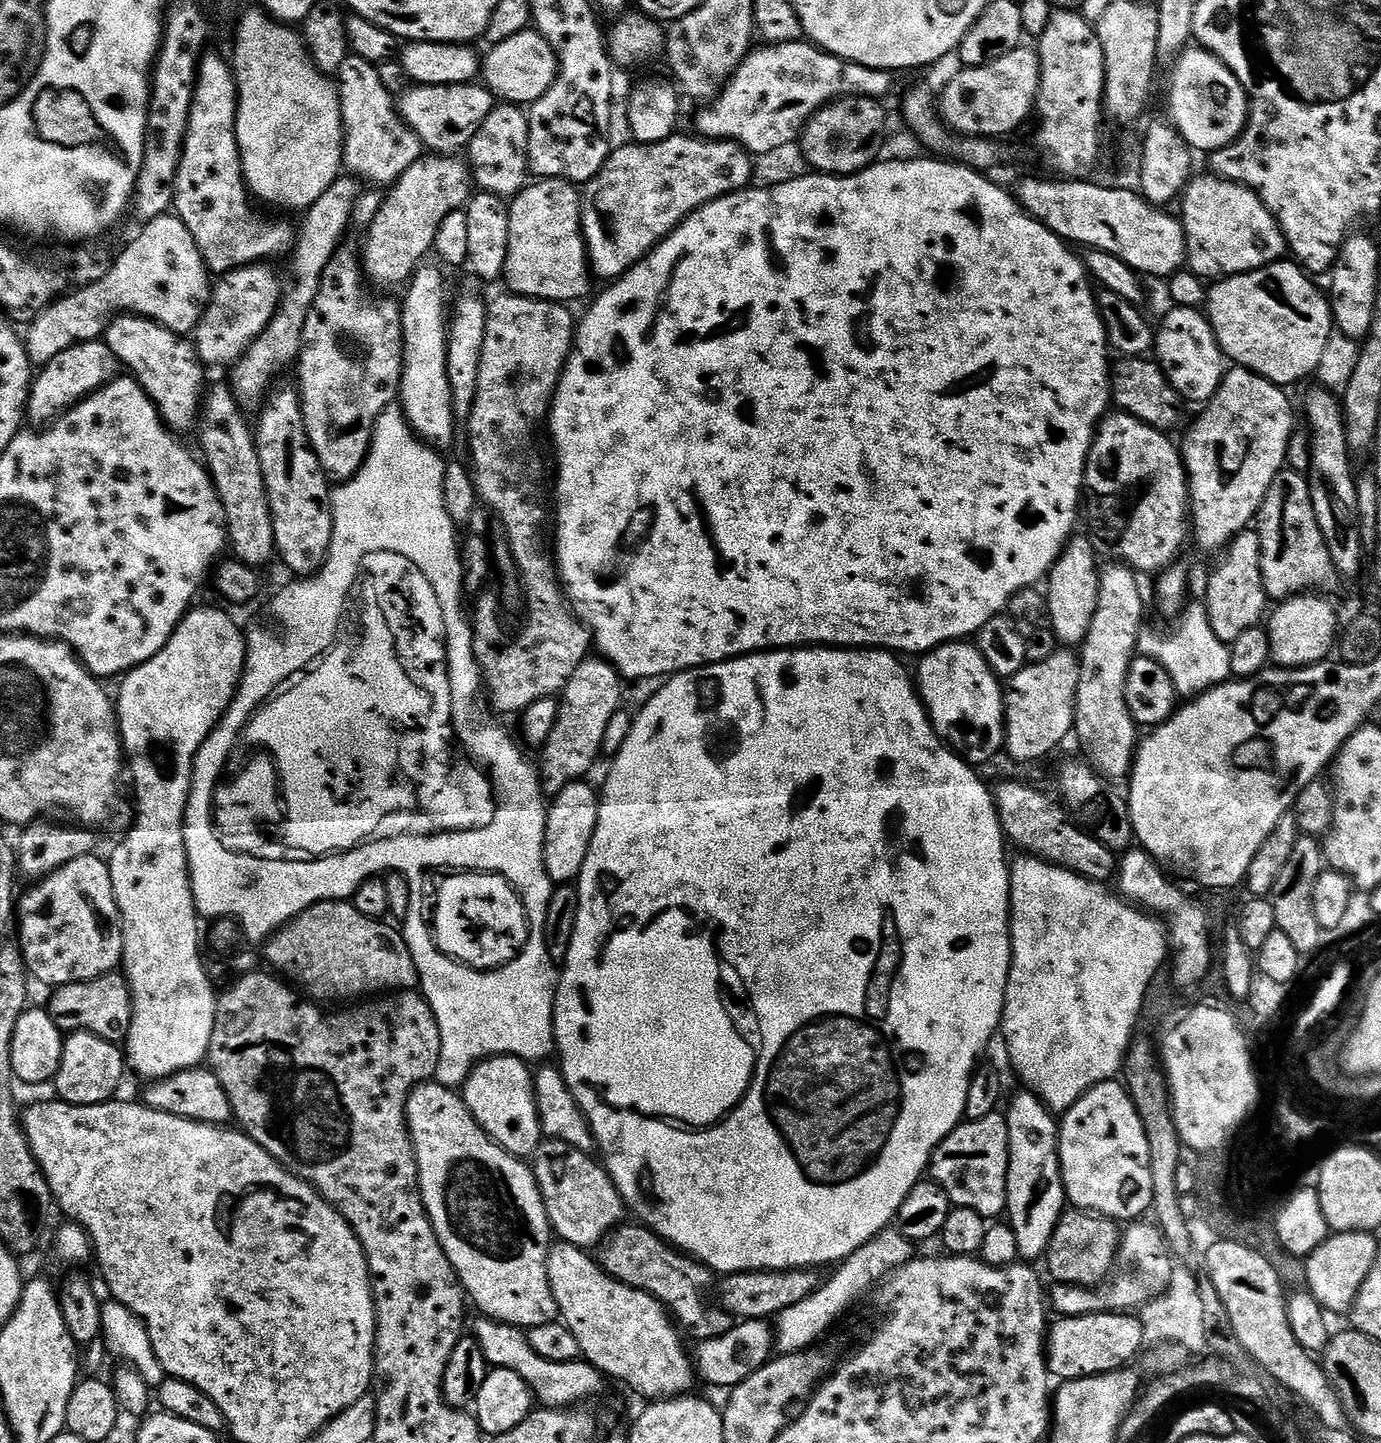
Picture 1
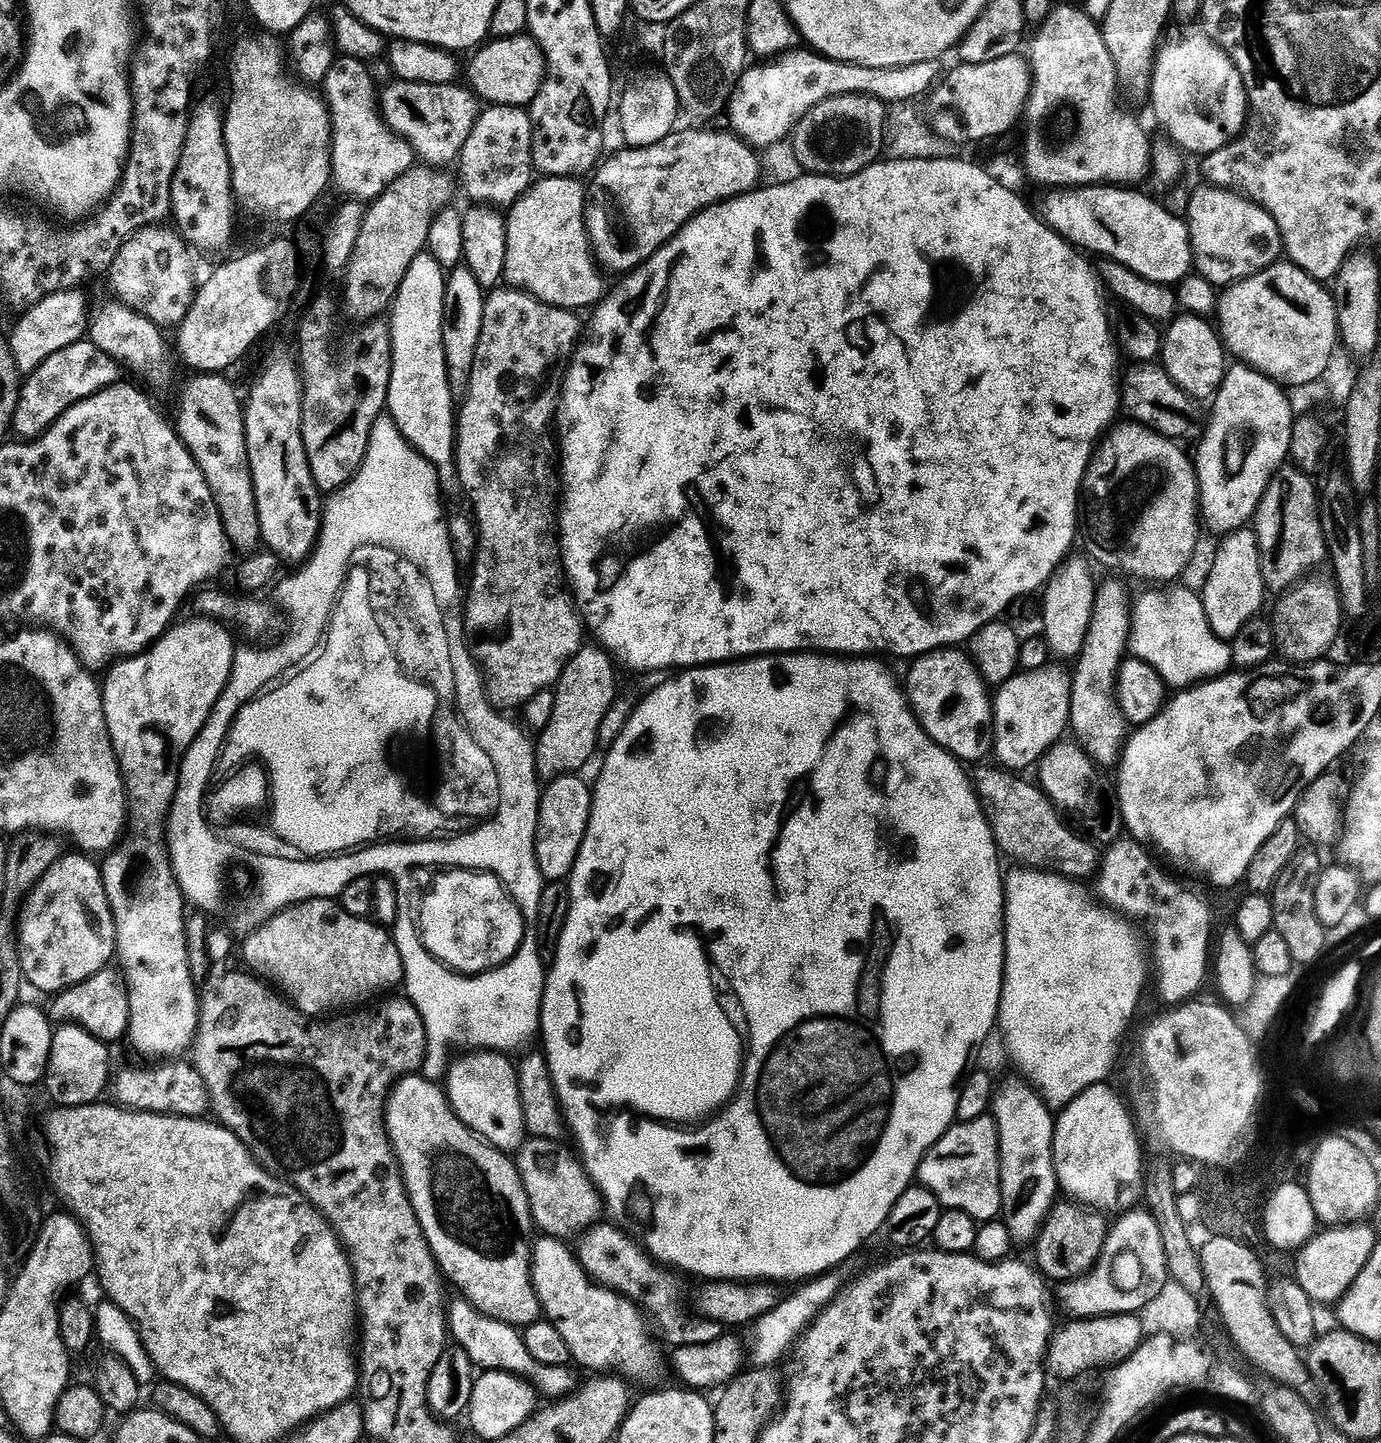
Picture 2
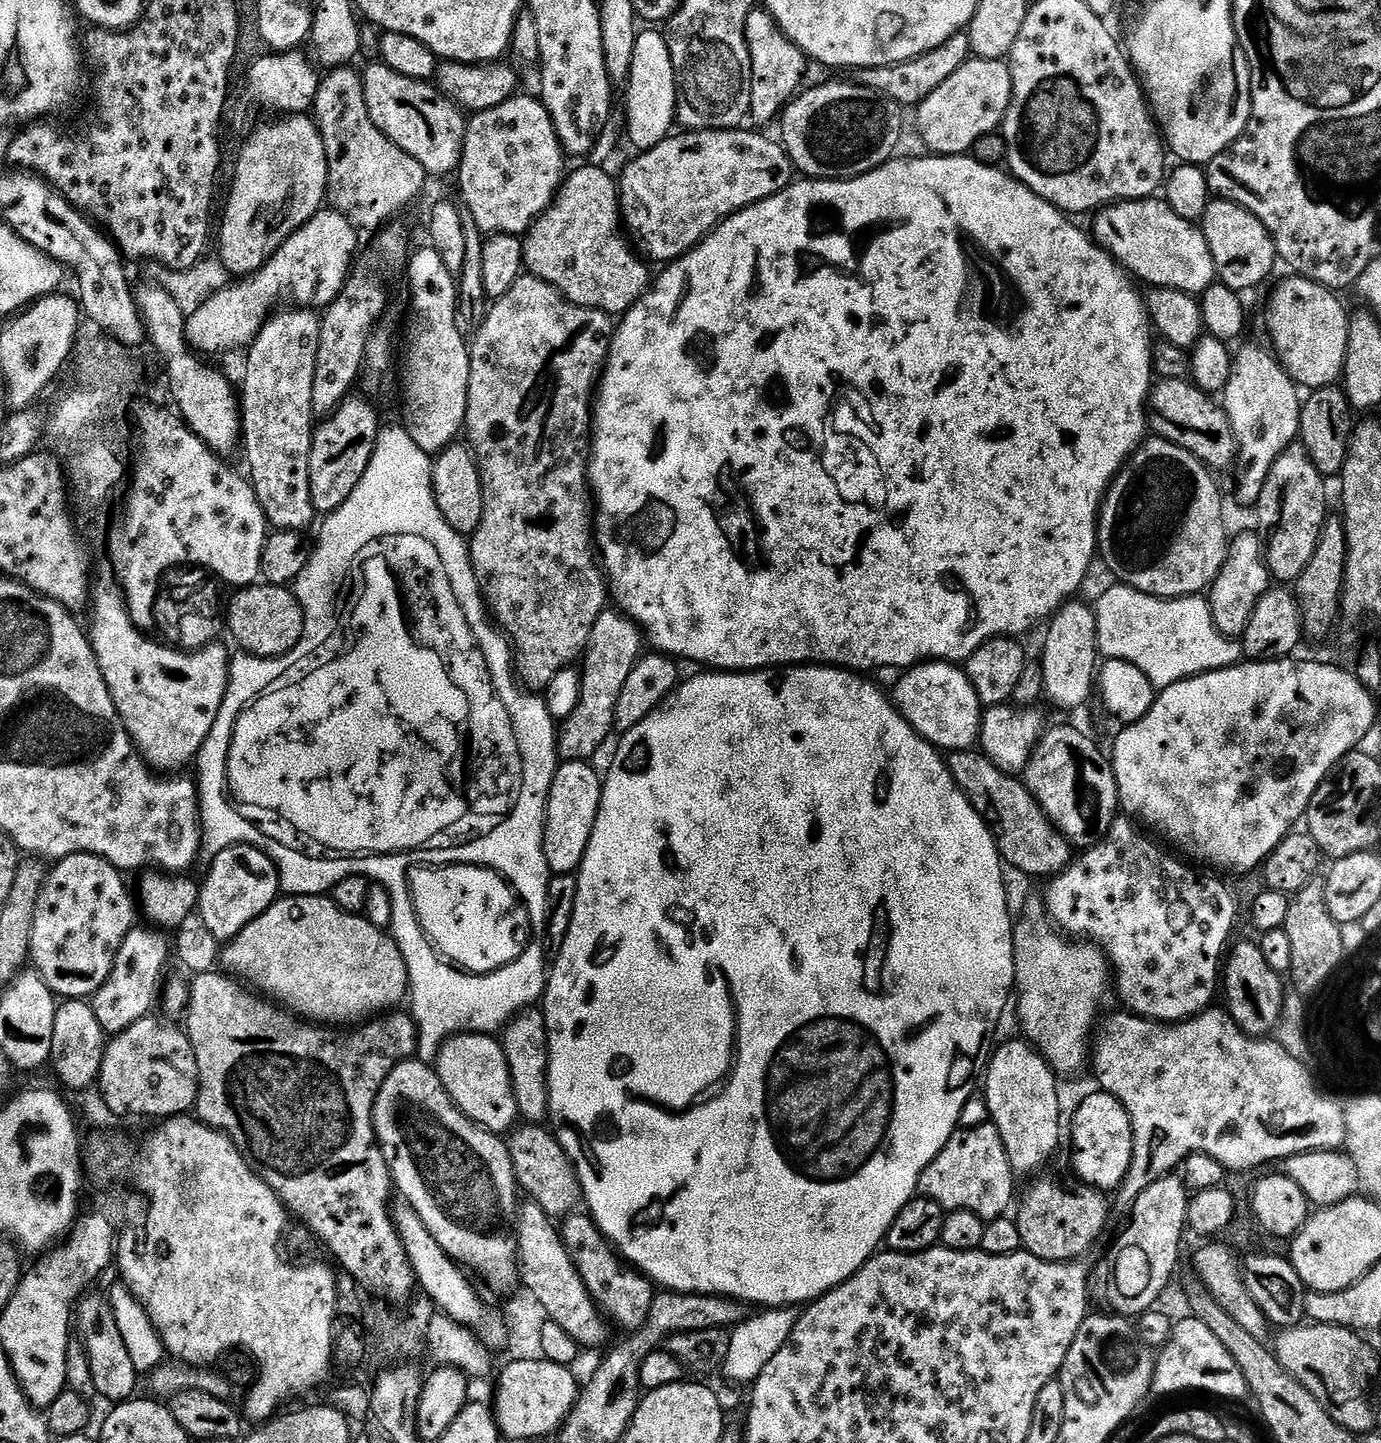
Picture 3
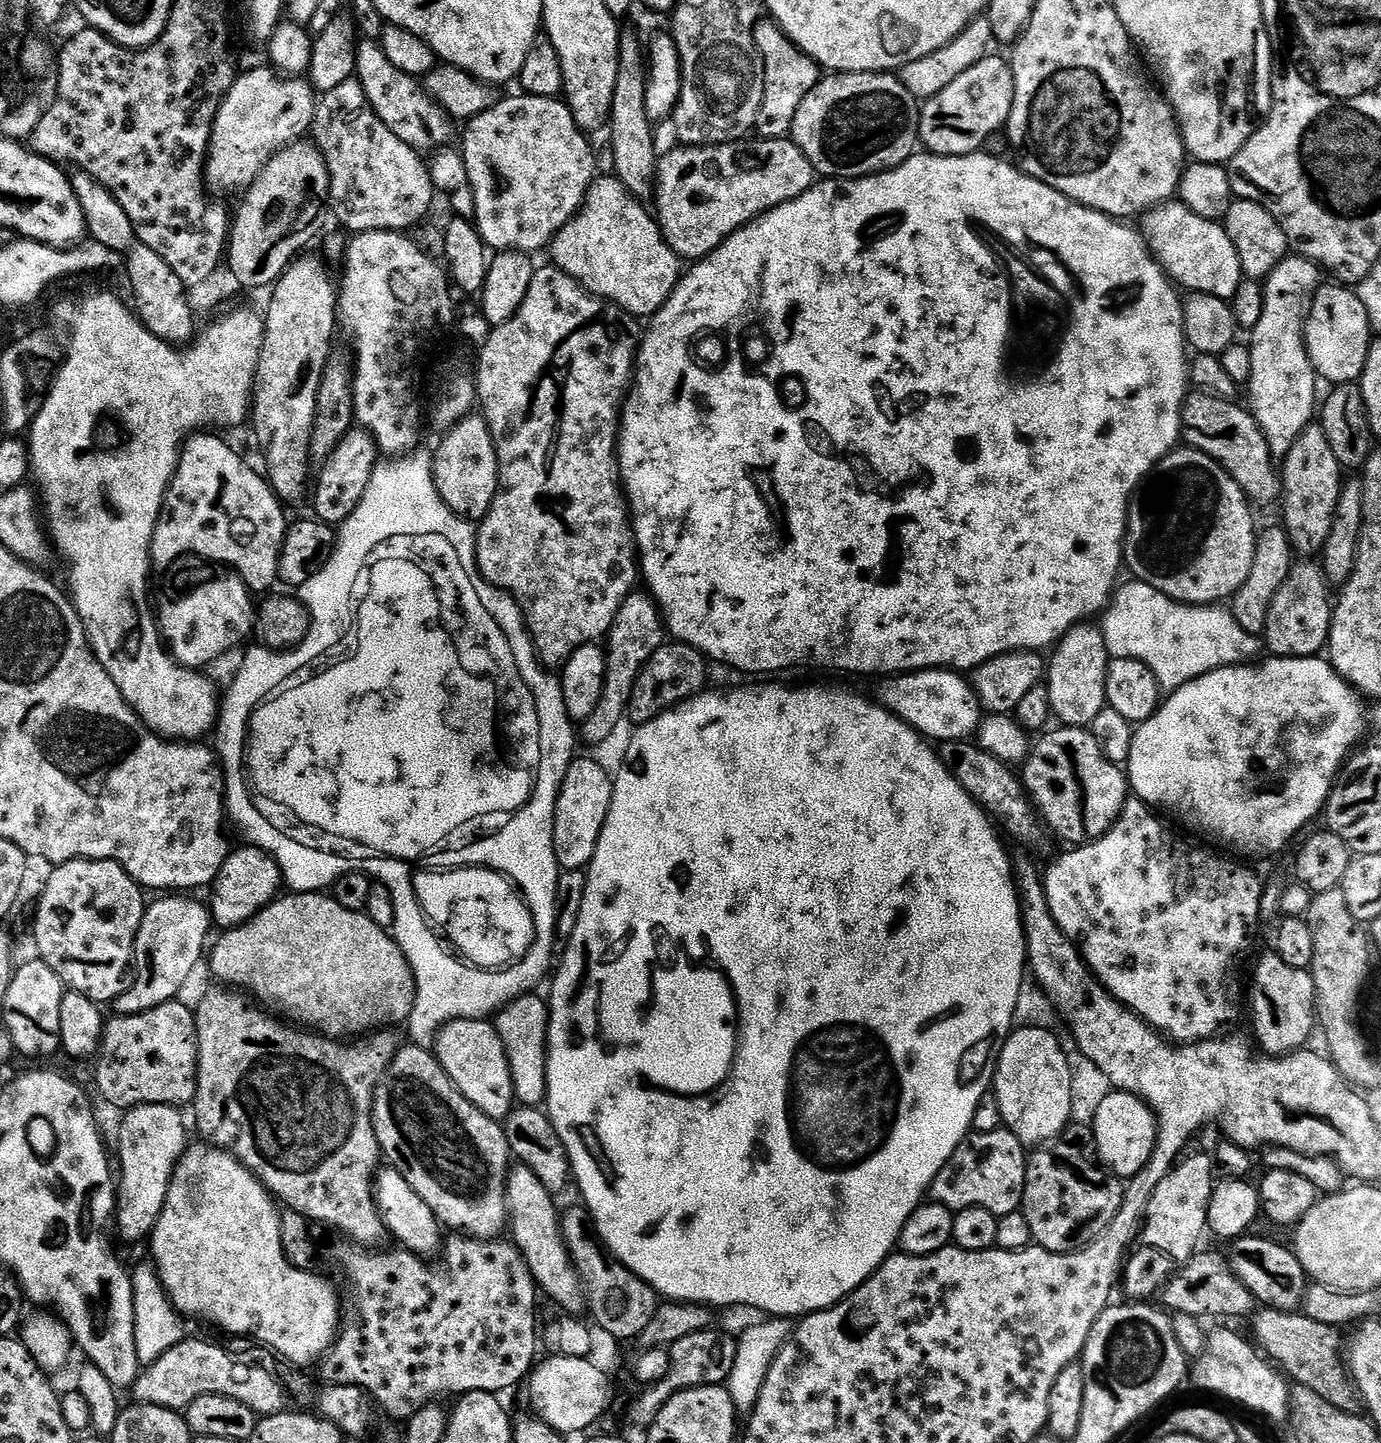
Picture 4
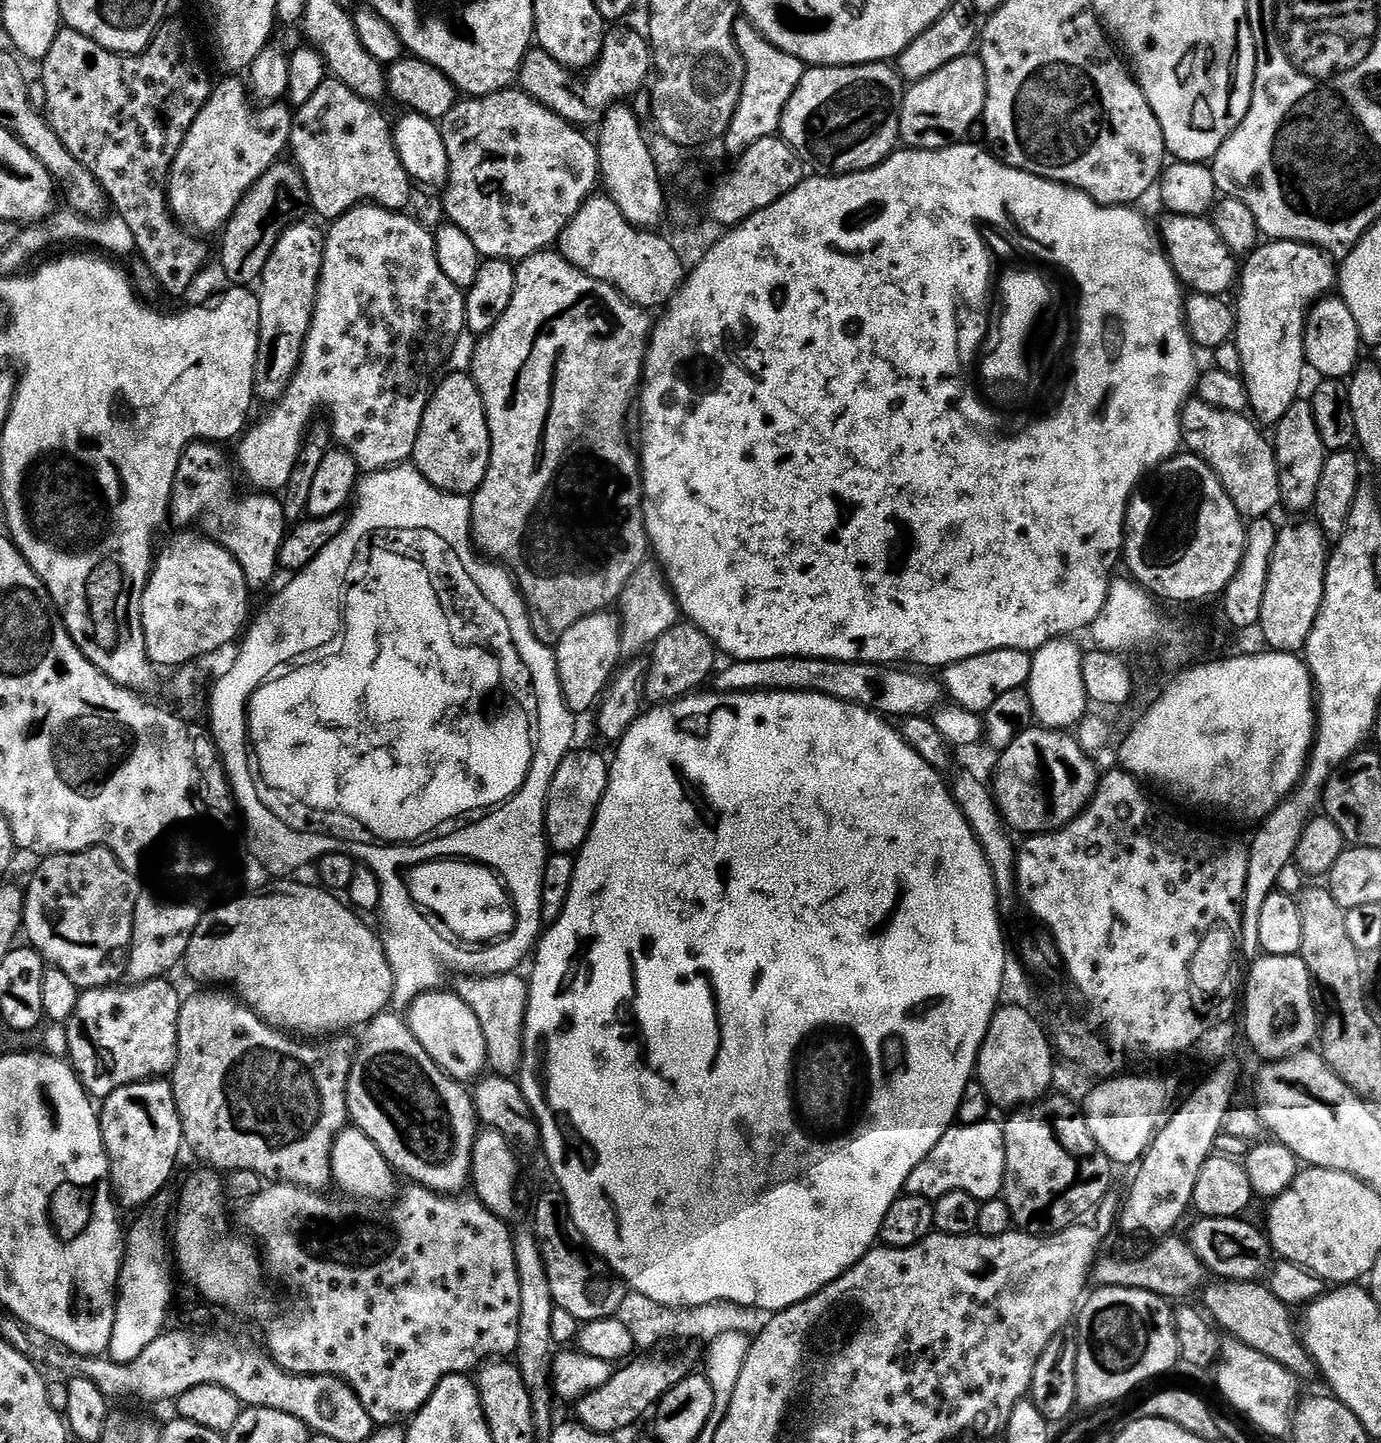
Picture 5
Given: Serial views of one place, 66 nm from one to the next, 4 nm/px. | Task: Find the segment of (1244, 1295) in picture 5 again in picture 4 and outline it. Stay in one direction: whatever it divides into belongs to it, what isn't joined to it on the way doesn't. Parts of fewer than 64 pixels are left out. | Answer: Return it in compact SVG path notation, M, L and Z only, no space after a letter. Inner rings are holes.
M1264 1306L1259 1310L1260 1313L1257 1311L1251 1317L1252 1332L1256 1335L1255 1343L1259 1351L1273 1365L1283 1369L1295 1383L1314 1390L1318 1398L1326 1398L1330 1406L1338 1406L1338 1410L1343 1412L1356 1412L1358 1393L1350 1383L1342 1359L1342 1336L1338 1334L1340 1332L1335 1327L1319 1324L1296 1310L1280 1311L1271 1306Z

